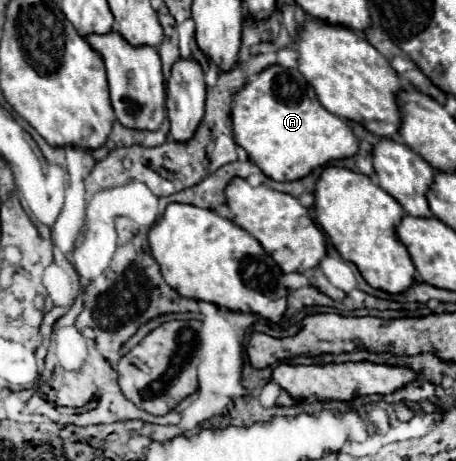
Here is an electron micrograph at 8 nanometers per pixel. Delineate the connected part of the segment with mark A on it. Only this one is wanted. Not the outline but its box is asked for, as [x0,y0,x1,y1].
[233,65,359,181]

